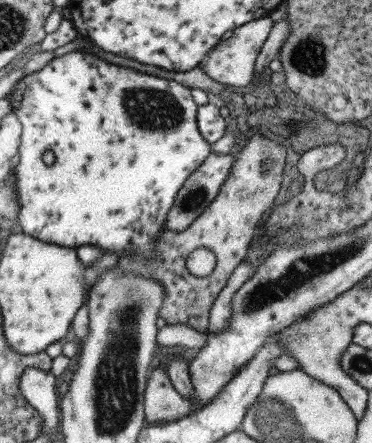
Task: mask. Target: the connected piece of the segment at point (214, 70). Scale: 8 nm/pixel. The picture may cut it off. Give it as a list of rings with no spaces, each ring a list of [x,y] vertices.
[[[270,16],[251,20],[241,24],[232,31],[232,35],[225,40],[219,40],[202,60],[202,72],[212,78],[214,82],[228,86],[246,86],[252,81],[255,70],[255,60],[270,32],[272,19]]]

